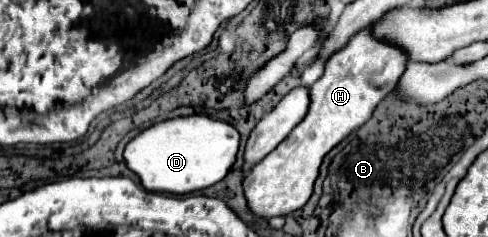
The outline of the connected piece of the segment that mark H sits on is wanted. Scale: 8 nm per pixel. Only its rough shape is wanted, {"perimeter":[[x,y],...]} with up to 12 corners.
{"perimeter":[[357,32],[325,62],[309,112],[245,176],[249,208],[291,214],[325,154],[371,118],[407,68]]}

